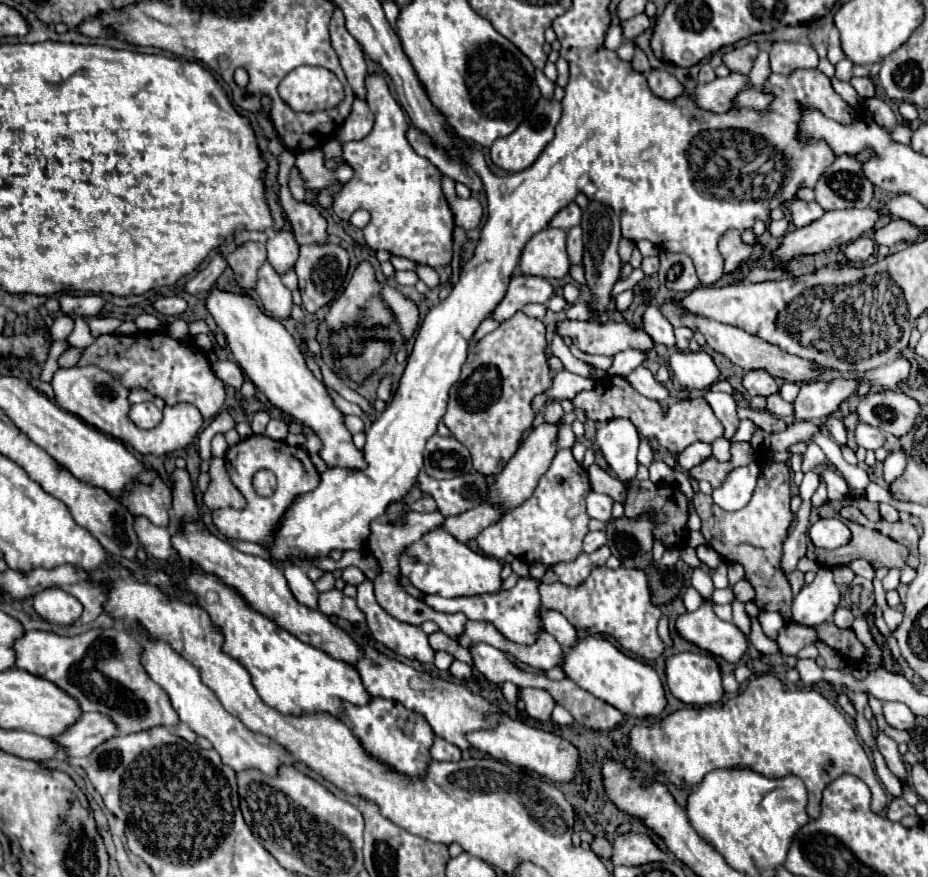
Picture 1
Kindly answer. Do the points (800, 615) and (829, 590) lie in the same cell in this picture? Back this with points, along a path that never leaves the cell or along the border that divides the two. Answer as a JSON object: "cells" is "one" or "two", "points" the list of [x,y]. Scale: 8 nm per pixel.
{"cells":"one","points":[[800,614]]}

